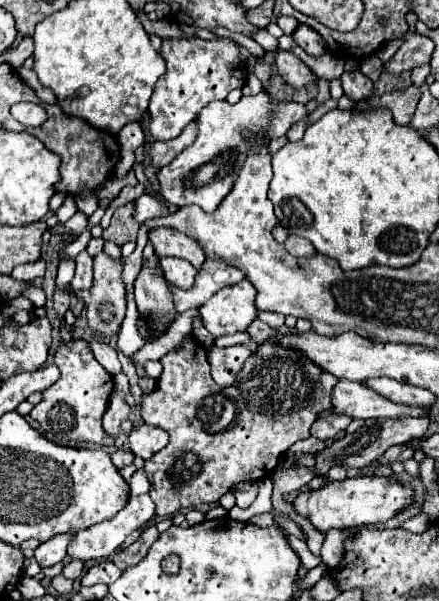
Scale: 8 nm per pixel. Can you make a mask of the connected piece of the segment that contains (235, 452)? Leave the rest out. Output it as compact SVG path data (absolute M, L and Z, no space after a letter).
M188 338L182 348L172 350L162 358L162 374L158 378L156 390L144 396L142 418L146 424L162 428L170 434L170 444L154 454L144 472L150 480L150 498L156 504L156 516L168 518L186 508L200 508L218 502L226 492L230 492L240 482L254 482L272 474L278 466L280 456L288 448L310 436L310 426L314 424L318 412L330 410L330 392L338 382L328 372L320 370L294 350L278 350L270 344L258 346L258 350L246 360L234 386L220 388L210 376L210 364L206 360L206 350Z

